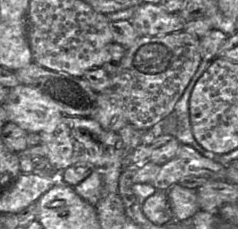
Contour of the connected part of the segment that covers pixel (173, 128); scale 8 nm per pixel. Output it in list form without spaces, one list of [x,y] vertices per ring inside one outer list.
[[[208,60],[201,61],[181,98],[176,103],[173,113],[149,129],[150,131],[157,132],[157,136],[161,134],[172,134],[181,144],[193,147],[202,155],[204,155],[204,148],[196,141],[192,133],[189,116],[189,101],[196,82],[208,68],[210,62],[211,61]]]

